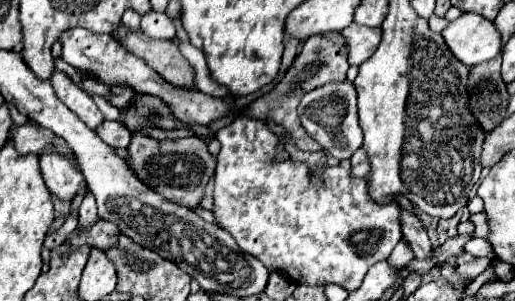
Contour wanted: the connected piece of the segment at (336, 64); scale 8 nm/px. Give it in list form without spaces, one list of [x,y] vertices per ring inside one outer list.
[[[330,33],[330,35],[324,35],[324,37],[320,37],[320,35],[310,37],[306,43],[302,43],[296,61],[292,63],[288,73],[282,77],[282,81],[270,93],[266,93],[266,95],[258,97],[256,101],[252,101],[244,111],[240,111],[240,115],[256,117],[256,119],[262,119],[262,121],[272,119],[274,123],[280,123],[292,135],[298,149],[302,149],[302,151],[320,151],[322,147],[304,133],[300,121],[298,121],[298,115],[296,115],[296,107],[298,107],[300,99],[308,91],[312,91],[316,87],[322,87],[324,83],[338,83],[338,81],[346,79],[346,71],[350,67],[348,61],[346,61],[346,55],[348,55],[348,47],[344,45],[342,35]]]

